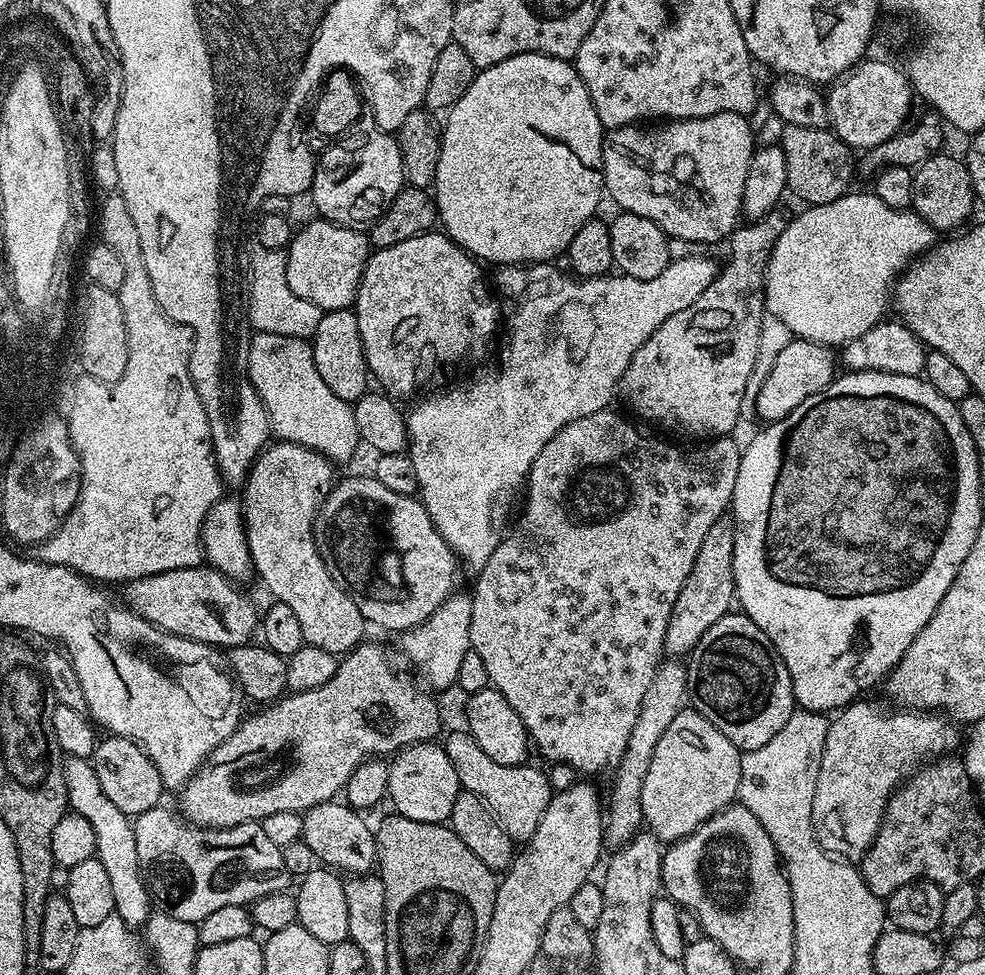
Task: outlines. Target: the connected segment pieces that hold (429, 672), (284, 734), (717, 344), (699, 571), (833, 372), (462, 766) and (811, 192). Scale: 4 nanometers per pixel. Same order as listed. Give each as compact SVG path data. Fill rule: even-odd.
M453 594L430 614L430 618L426 618L407 632L399 633L398 640L400 640L400 648L404 651L405 658L417 668L415 671L419 679L427 682L433 689L450 686L452 688L456 684L458 668L470 648L468 639L470 638L471 605L471 595Z
M361 642L347 653L337 663L334 678L330 678L324 686L318 686L314 690L302 690L301 692L292 692L283 698L269 703L261 712L256 712L252 717L241 719L240 724L234 730L234 734L230 734L230 738L226 738L226 742L222 742L222 746L217 748L204 759L199 770L193 773L192 777L184 783L184 787L179 789L180 808L179 815L183 816L189 824L197 824L199 828L229 828L230 826L238 826L239 824L251 824L265 820L270 814L278 814L279 812L298 812L305 813L309 808L318 806L327 800L335 800L344 791L344 787L348 784L350 774L354 774L356 767L362 761L376 757L388 758L400 751L401 748L408 744L422 744L432 742L441 735L440 732L440 708L436 705L436 700L431 696L433 693L429 691L423 683L418 682L415 675L407 676L404 672L399 672L392 665L392 660L388 657L388 652L380 644L368 644L369 642Z
M773 210L755 222L744 222L737 226L727 241L726 247L732 251L728 265L721 267L716 280L678 314L670 314L662 326L638 346L626 374L620 380L619 395L644 420L657 424L660 428L669 428L680 436L697 436L697 441L708 442L713 438L724 438L732 427L741 423L742 394L746 391L746 382L754 370L758 358L760 331L766 317L764 307L764 278L768 270L768 259L790 219L789 213Z
M722 518L714 522L714 526L710 526L710 531L702 538L702 550L698 550L698 558L694 558L694 570L690 570L670 610L670 622L666 622L664 651L669 657L687 657L694 650L694 646L698 646L702 634L706 634L706 630L710 630L710 626L714 626L718 618L727 616L733 607L736 595L732 565L735 537L733 521Z
M792 338L789 344L778 355L770 374L758 393L756 414L761 421L771 422L786 418L806 398L818 394L827 384L831 384L838 372L838 360L833 349L827 344L815 344L809 340ZM837 368L837 369L836 369Z
M467 730L452 732L443 737L442 743L450 762L454 762L454 770L458 773L461 789L473 792L490 810L490 814L506 830L506 834L514 842L526 842L538 830L538 822L542 822L542 814L546 814L546 806L553 798L553 790L545 773L531 768L525 762L514 766L502 766L502 762L493 762L482 754L478 742Z
M787 125L785 132L778 137L781 150L786 154L787 191L792 192L805 205L834 202L834 198L844 195L853 187L852 156L853 149L842 143L836 133L828 128L807 128Z

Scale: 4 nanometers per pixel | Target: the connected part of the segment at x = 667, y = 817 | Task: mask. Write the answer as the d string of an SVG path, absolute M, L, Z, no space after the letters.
M685 706L674 717L674 722L666 726L658 746L654 746L654 758L650 758L650 768L646 770L646 782L642 782L642 814L647 831L654 833L661 842L675 842L686 838L702 822L706 822L715 812L721 812L737 799L740 790L740 749L714 727L709 720L702 718L696 709Z

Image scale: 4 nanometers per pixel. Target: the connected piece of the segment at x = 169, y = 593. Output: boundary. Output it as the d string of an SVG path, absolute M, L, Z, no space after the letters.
M211 566L198 568L179 568L166 570L162 574L150 574L137 580L127 581L128 588L122 593L128 607L133 608L146 622L158 626L175 636L190 638L194 642L211 644L213 648L227 650L237 648L239 644L249 643L252 635L258 632L258 608L252 605L252 600L243 592L239 583L230 581Z

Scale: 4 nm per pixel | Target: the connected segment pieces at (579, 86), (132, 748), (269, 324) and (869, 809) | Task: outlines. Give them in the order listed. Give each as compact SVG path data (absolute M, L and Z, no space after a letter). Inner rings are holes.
M527 52L514 58L506 58L489 68L481 68L470 82L466 94L462 94L462 98L458 98L456 105L447 112L445 120L448 121L445 122L444 128L442 124L434 199L439 223L446 235L469 256L480 262L489 260L490 263L496 264L495 266L543 264L555 261L555 256L563 257L570 242L574 242L574 234L578 234L578 230L582 230L582 226L586 226L586 222L597 215L596 207L600 204L600 196L605 195L602 150L606 130L600 125L600 119L594 110L594 102L582 78L576 72L575 63L553 56L543 56L537 52Z
M105 735L97 743L96 753L90 759L106 798L110 798L110 802L114 802L122 814L135 818L161 803L160 795L165 795L166 789L158 774L158 766L154 766L154 762L135 740L125 736Z
M259 246L253 249L252 256L250 252L247 323L256 332L282 334L286 338L308 340L318 330L318 322L322 313L318 306L314 306L314 302L306 302L306 298L298 298L298 294L290 290L290 282L286 282L287 251L270 250ZM268 300L273 300L276 304L271 304Z
M868 698L853 700L848 707L839 709L831 717L828 733L826 734L826 746L822 750L822 762L818 766L818 782L814 786L814 806L812 807L812 829L820 847L829 854L837 854L844 858L847 858L854 850L856 852L856 862L863 860L864 853L867 852L868 847L874 842L874 838L880 829L880 822L884 817L884 808L888 805L888 797L892 795L894 789L903 784L925 761L931 762L939 757L955 753L957 751L955 748L958 747L957 749L959 749L962 744L962 734L960 738L959 732L961 729L949 717L943 714L937 714L932 710L896 710L900 712L891 712L890 709L883 708L882 705L875 704L872 700L864 699Z

